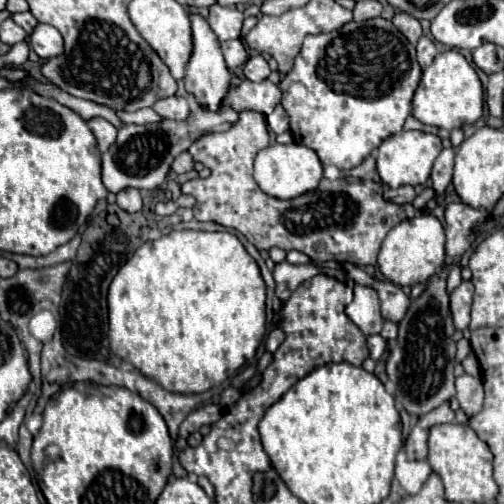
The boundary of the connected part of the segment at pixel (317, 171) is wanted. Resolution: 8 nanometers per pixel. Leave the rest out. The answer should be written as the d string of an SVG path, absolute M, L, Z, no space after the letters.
M272 144L258 152L254 160L254 180L262 192L272 198L290 200L318 188L322 178L322 162L314 150L302 144Z

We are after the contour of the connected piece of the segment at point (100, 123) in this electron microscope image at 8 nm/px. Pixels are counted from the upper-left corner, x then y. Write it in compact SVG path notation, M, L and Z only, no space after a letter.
M92 118L92 120L88 120L88 126L94 132L94 138L98 142L98 150L106 152L116 140L116 128L104 118Z

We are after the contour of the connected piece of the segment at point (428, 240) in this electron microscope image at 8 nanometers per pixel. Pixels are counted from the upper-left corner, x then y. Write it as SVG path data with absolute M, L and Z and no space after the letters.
M418 214L412 220L402 220L382 242L378 254L378 270L386 280L398 286L414 286L426 282L444 264L444 226L432 214Z

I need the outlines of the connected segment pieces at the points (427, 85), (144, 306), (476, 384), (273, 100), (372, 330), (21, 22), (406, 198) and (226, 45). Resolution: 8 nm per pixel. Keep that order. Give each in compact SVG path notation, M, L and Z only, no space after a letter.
M446 50L434 58L434 62L422 72L422 80L412 100L412 116L416 120L446 130L474 124L482 116L482 108L484 92L480 78L468 60L456 50Z
M174 230L160 240L144 242L132 258L118 270L108 290L108 340L110 350L118 354L122 360L130 362L136 370L140 370L150 380L158 382L164 390L176 394L200 394L214 386L220 386L228 376L234 376L236 370L256 354L256 348L262 343L267 333L266 328L266 286L254 258L244 250L242 242L230 232L196 232L196 230Z
M462 374L456 378L456 398L460 402L460 408L466 412L466 416L474 416L484 402L484 390L482 380L470 374Z
M242 80L238 86L234 86L228 92L224 104L234 108L236 112L254 110L268 116L276 108L276 104L280 104L280 96L282 96L280 88L270 80L262 80L262 82Z
M356 284L354 286L354 300L346 306L346 316L366 334L380 334L384 318L380 314L378 294L374 288Z
M20 12L20 14L12 14L10 16L18 26L22 26L26 32L32 32L32 28L38 24L38 20L30 14L30 12Z
M400 186L396 190L384 188L384 198L388 202L394 202L394 204L406 204L406 202L414 202L416 194L414 194L414 188L412 186Z
M226 40L226 42L222 42L220 46L222 46L222 52L224 52L226 66L228 66L230 70L246 64L248 52L246 52L246 46L242 44L242 40Z

